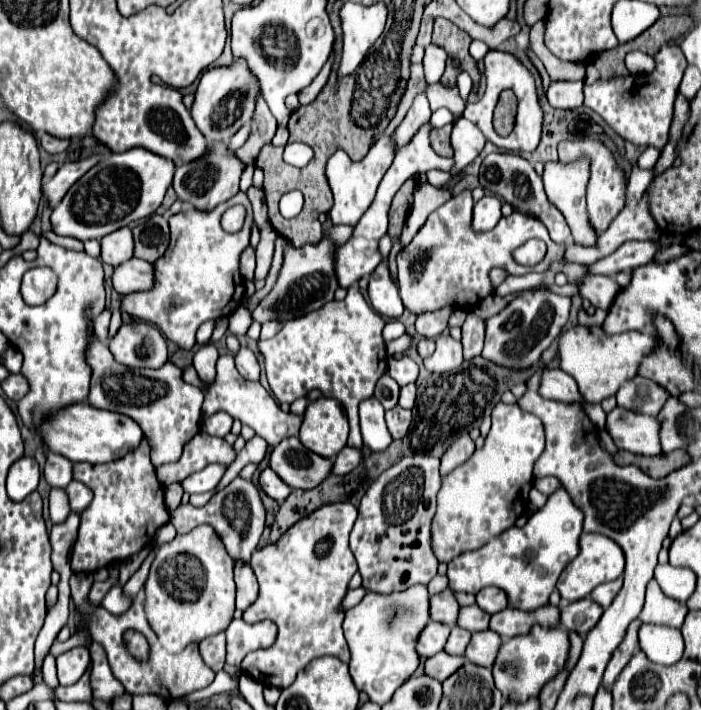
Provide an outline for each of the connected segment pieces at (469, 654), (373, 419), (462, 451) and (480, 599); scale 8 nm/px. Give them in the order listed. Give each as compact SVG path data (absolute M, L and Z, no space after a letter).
M491 630L475 632L471 638L471 644L465 650L465 658L473 664L481 664L483 668L491 668L501 644L503 644L503 638L497 632L491 632Z
M373 396L359 404L363 444L371 452L381 452L391 444L391 434L385 424L385 408Z
M461 434L453 444L451 448L443 454L441 458L441 476L447 476L449 472L453 472L457 466L465 464L471 454L475 452L475 442L469 438L469 434Z
M483 588L477 592L477 606L481 610L485 610L487 614L495 614L495 612L501 612L503 608L509 606L509 600L507 600L507 594L499 588Z

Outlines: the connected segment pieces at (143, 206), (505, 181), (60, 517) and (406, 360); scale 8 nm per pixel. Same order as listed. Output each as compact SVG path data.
M131 148L121 154L111 154L95 164L77 184L65 194L61 204L51 214L51 228L59 236L71 236L81 242L103 238L135 220L151 216L163 202L175 174L175 162L145 148Z
M497 152L497 154L485 156L485 160L481 164L481 172L479 172L479 182L485 188L485 192L497 194L501 200L511 204L515 212L521 212L521 214L527 214L527 216L533 216L533 218L541 220L545 224L545 228L549 230L551 240L561 244L561 242L567 242L571 238L571 230L569 230L569 226L565 222L565 216L547 200L539 174L519 154Z
M51 488L51 496L49 496L49 514L53 524L59 524L67 518L71 506L67 502L67 492L63 488Z
M405 354L405 356L399 358L399 360L395 360L395 358L389 360L387 374L389 374L393 380L397 380L399 386L407 386L407 384L411 384L411 382L417 380L417 376L419 376L419 366Z

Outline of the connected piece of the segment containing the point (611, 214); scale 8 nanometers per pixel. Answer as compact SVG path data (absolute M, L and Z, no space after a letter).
M575 138L575 140L565 140L559 144L559 160L569 162L575 156L589 154L593 158L593 168L591 168L591 180L589 180L589 194L587 194L587 214L589 214L589 224L595 226L597 234L603 234L609 224L615 220L615 216L623 210L625 206L625 196L627 196L627 174L615 160L615 154L609 150L609 146L601 140L593 138Z

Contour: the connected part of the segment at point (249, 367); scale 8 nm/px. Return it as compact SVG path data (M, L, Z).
M241 348L239 354L235 356L235 364L237 364L237 370L243 378L247 380L253 380L253 382L259 382L259 374L261 374L261 366L255 358L255 354L249 350L249 348Z

